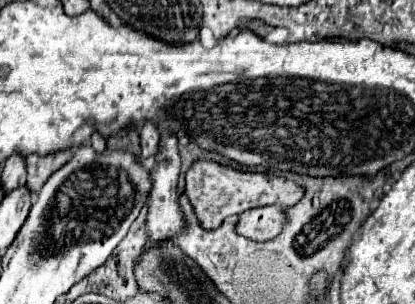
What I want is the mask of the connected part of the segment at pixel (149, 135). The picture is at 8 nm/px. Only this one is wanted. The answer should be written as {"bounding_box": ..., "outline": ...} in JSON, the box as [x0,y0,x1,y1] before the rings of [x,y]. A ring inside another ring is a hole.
{"bounding_box":[140,122,160,160],"outline":[[[146,122],[146,126],[142,126],[140,130],[142,160],[154,158],[158,154],[158,144],[160,144],[160,132],[156,130],[156,126],[150,126],[150,122]]]}

